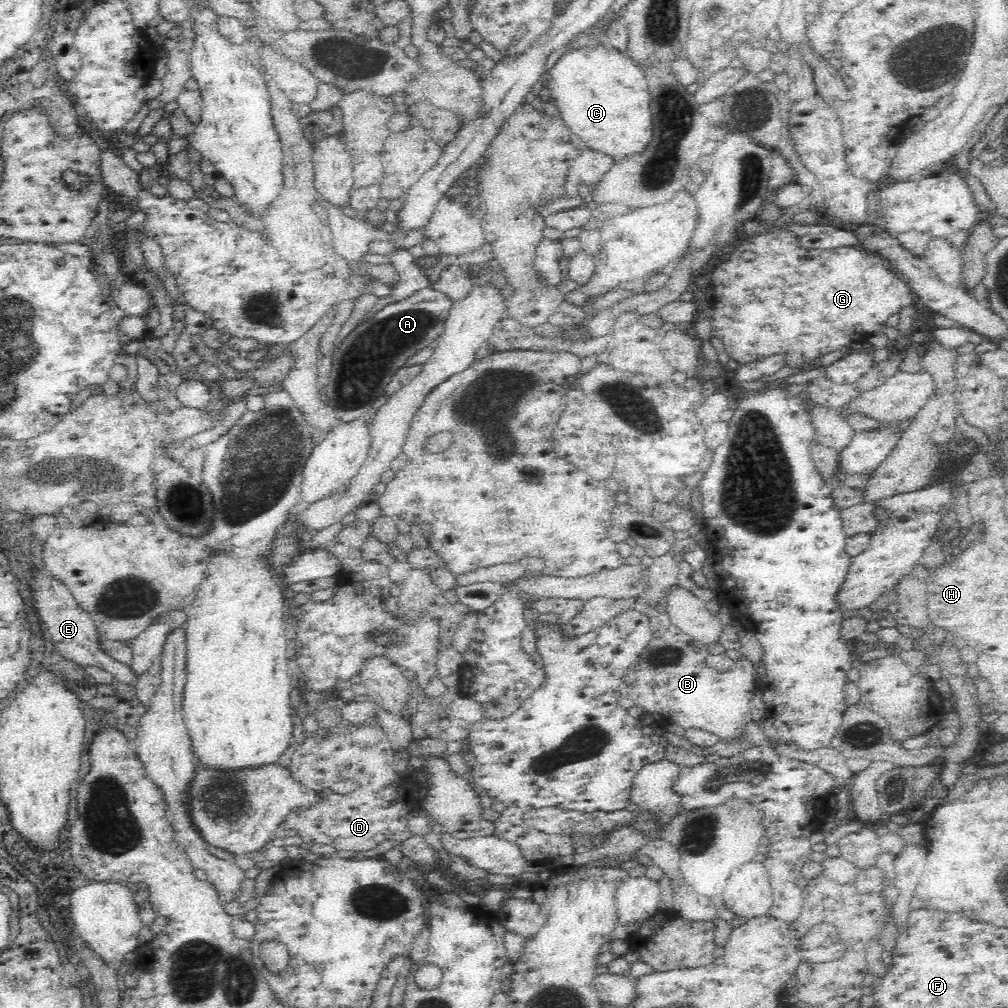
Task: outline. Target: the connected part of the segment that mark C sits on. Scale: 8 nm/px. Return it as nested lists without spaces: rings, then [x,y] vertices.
[[[594,46],[594,50],[588,52],[564,52],[556,58],[544,82],[566,128],[578,136],[578,140],[584,140],[588,151],[610,156],[614,164],[646,152],[652,140],[652,102],[638,66],[624,60],[622,54],[602,46]]]

